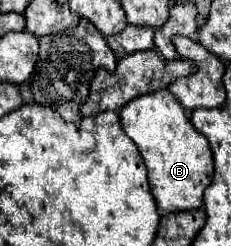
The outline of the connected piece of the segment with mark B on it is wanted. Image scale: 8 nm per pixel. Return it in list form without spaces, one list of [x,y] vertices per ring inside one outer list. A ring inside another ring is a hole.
[[[164,88],[156,90],[156,94],[136,98],[136,102],[130,102],[124,110],[120,110],[120,126],[126,136],[138,146],[146,162],[150,192],[158,208],[162,212],[200,208],[204,188],[212,182],[212,152],[208,140],[196,132],[172,92]]]

